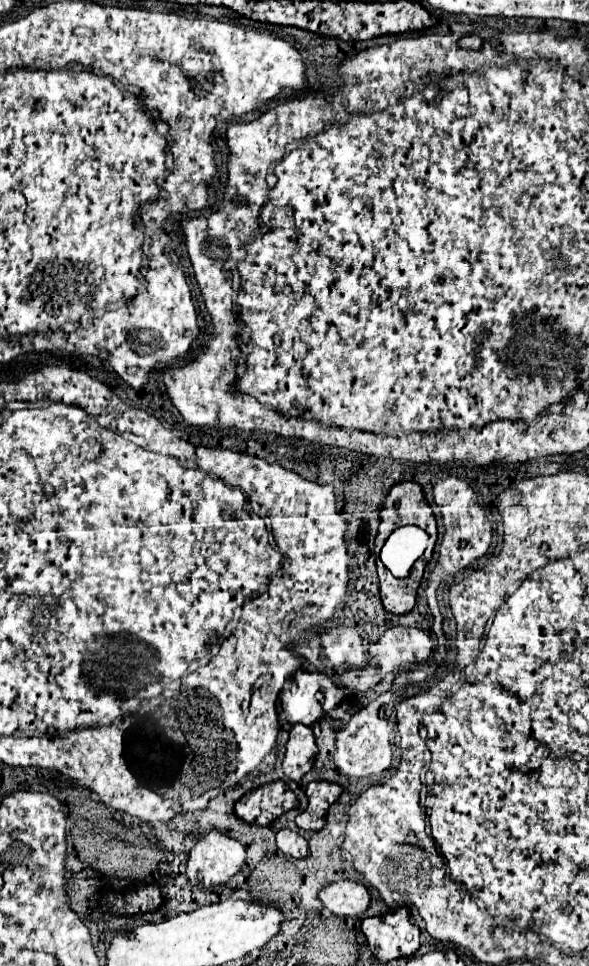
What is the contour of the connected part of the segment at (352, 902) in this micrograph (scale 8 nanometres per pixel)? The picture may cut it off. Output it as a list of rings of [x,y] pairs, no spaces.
[[[336,880],[320,890],[318,898],[336,916],[362,916],[368,910],[370,894],[364,884]]]

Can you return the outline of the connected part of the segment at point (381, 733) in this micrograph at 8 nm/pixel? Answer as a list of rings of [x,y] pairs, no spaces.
[[[384,698],[370,702],[368,706],[358,710],[342,730],[338,730],[334,764],[342,774],[362,778],[362,776],[382,774],[384,770],[388,770],[392,750],[390,750],[390,728],[388,728],[388,720],[382,710],[382,704],[384,704]]]

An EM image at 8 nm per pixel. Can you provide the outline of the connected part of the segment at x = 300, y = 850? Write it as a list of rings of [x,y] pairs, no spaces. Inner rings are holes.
[[[282,828],[278,834],[276,834],[276,844],[286,856],[292,856],[292,858],[302,858],[304,856],[304,848],[308,848],[306,838],[302,838],[300,834],[296,834],[288,828]]]

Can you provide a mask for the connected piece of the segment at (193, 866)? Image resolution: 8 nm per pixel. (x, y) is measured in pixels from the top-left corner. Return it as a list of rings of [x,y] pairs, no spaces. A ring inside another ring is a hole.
[[[210,830],[192,846],[186,872],[194,886],[210,888],[228,882],[240,870],[244,858],[246,850],[238,840]]]

